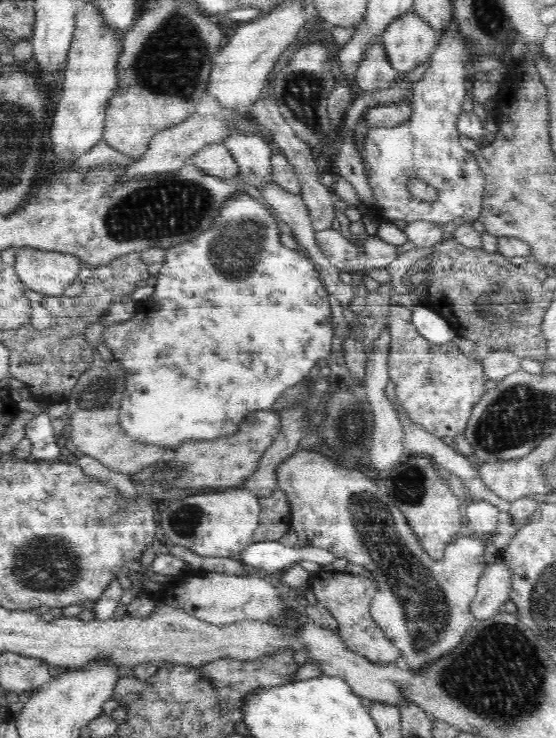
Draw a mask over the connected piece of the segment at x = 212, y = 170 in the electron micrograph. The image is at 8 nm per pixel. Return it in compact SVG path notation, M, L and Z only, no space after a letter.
M222 143L204 146L189 158L188 163L206 174L226 180L239 174L238 163Z

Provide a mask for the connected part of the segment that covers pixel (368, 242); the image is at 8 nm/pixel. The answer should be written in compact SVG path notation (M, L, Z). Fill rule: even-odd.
M318 230L316 243L324 256L340 271L354 271L363 275L368 270L385 270L396 258L398 246L382 241L378 236L364 236L359 242L350 243L340 230Z

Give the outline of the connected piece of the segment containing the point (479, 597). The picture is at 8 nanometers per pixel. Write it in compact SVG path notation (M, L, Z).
M500 558L484 570L484 574L478 580L474 601L470 604L474 620L492 618L494 614L509 606L512 578L513 572Z

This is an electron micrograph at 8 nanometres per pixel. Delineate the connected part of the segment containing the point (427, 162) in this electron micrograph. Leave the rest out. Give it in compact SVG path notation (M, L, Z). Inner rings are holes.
M449 25L448 29L439 35L439 42L427 63L426 72L412 85L413 88L408 97L411 106L408 120L398 126L374 128L366 133L363 149L360 149L359 153L375 200L373 212L377 212L383 222L393 223L394 220L404 220L408 223L414 220L425 220L444 226L456 218L462 218L462 222L478 225L477 219L482 212L485 176L475 160L476 154L459 145L461 134L457 128L462 103L469 96L466 85L471 78L471 73L464 67L464 62L470 59L470 56L467 40L463 38L461 31L455 30L455 25ZM414 178L419 178L434 188L438 192L437 199L430 203L414 197L408 189L410 180Z

